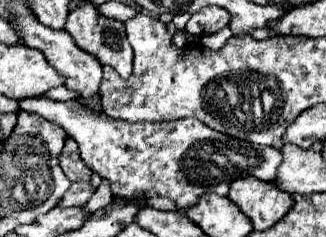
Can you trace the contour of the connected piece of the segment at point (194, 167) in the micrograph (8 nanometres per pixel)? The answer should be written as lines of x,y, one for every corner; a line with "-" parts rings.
46,96
40,98
24,98
24,102
18,102
20,110
38,114
58,126
62,126
68,136
72,136
80,146
80,156
86,162
86,166
96,172
100,178
108,180
112,186
112,196
128,198
128,196
166,196
176,202
180,210
186,210
188,206
196,204
200,194
214,192
218,196
226,196
230,184
234,178
254,176
258,180
272,182
276,178
276,170
282,162
282,154
274,146
258,146
250,144
246,140
238,140
226,134
220,134
216,130
210,130
196,118
184,118
184,120
170,120
170,122
122,122
110,116
96,114
88,108
84,108
76,100
68,102
56,102

